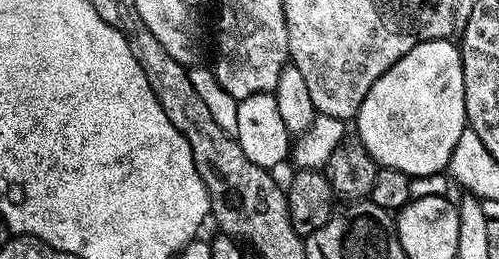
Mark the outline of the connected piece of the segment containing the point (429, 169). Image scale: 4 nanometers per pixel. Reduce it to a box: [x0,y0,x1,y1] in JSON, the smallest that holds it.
[354,38,467,178]

